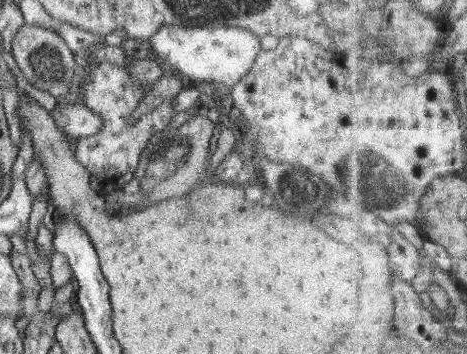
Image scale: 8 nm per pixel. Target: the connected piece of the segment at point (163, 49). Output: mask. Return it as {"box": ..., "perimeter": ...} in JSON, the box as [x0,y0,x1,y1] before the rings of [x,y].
{"box":[146,25,262,93],"perimeter":[[[169,25],[162,27],[146,41],[151,44],[159,60],[171,64],[175,73],[189,76],[194,82],[215,81],[228,93],[253,67],[262,49],[260,37],[261,35],[251,33],[245,28],[226,28],[223,25],[209,27]]]}

